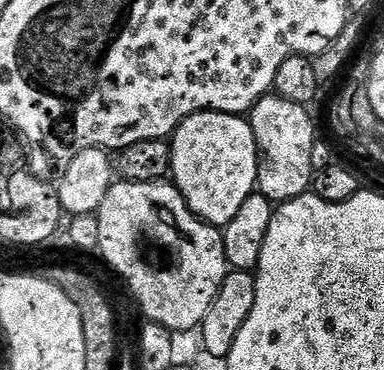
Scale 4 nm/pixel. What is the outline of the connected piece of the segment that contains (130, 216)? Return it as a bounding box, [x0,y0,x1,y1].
[96,180,228,334]

